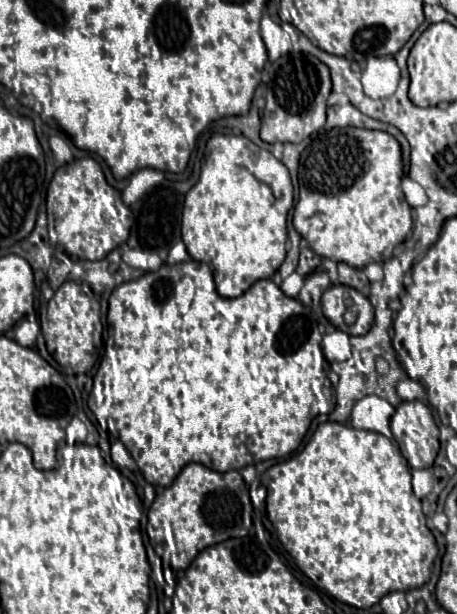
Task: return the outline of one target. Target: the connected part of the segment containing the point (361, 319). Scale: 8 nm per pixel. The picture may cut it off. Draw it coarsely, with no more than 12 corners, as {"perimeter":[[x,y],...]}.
{"perimeter":[[334,284],[322,310],[332,326],[362,336],[374,324],[370,300]]}

